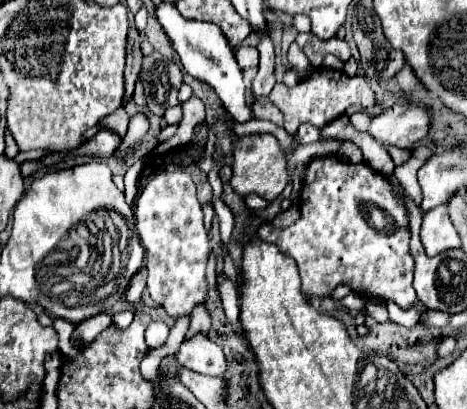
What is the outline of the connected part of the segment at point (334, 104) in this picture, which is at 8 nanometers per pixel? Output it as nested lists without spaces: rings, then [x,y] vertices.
[[[317,70],[313,76],[309,76],[307,80],[299,82],[293,88],[289,88],[285,84],[277,84],[273,88],[273,92],[269,94],[269,98],[283,112],[285,130],[289,134],[293,134],[299,128],[299,124],[303,124],[303,122],[311,122],[313,126],[323,128],[327,122],[343,116],[347,112],[347,108],[351,108],[351,106],[371,110],[375,104],[375,94],[365,78],[361,78],[361,76],[349,78],[345,72],[335,72],[335,70]]]

